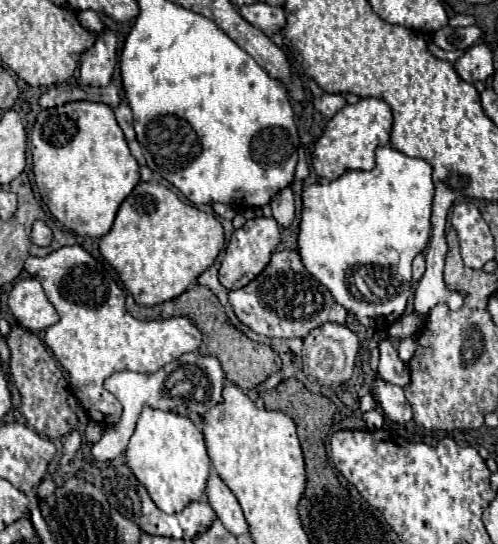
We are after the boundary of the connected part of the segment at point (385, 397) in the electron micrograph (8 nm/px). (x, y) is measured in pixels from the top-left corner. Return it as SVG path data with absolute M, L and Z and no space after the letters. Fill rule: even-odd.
M375 379L373 383L373 395L377 403L383 407L385 415L395 423L405 423L413 417L411 405L405 399L405 391L397 385L391 385L383 379Z

